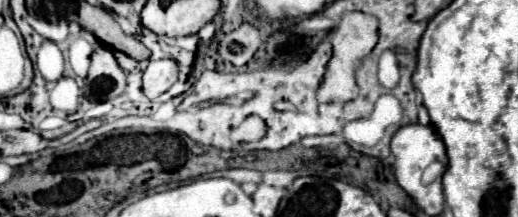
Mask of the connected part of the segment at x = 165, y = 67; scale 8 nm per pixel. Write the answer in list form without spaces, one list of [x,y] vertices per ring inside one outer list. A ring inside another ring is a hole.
[[[151,60],[143,72],[143,92],[157,98],[177,82],[177,64],[173,60]]]

